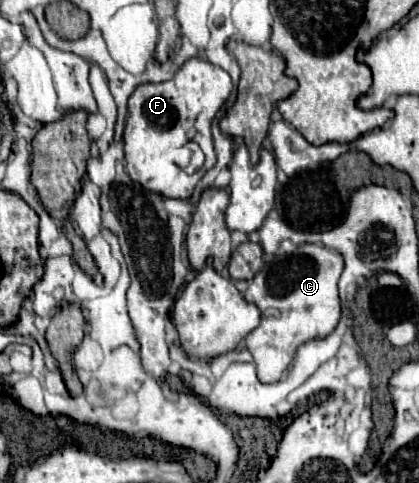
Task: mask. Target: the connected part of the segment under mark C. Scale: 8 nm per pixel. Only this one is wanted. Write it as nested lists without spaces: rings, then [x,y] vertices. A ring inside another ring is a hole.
[[[302,244],[292,254],[276,256],[272,262],[252,278],[244,298],[256,304],[260,312],[270,308],[278,310],[280,316],[262,316],[260,326],[252,330],[244,340],[246,348],[254,356],[260,382],[278,382],[282,372],[294,360],[296,348],[308,340],[328,336],[340,320],[340,298],[338,278],[344,270],[340,254],[330,252],[322,244]]]

